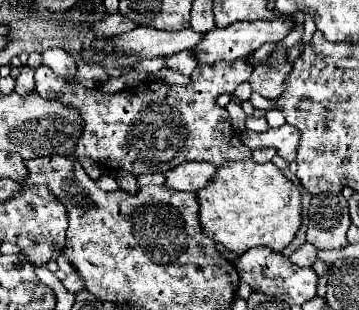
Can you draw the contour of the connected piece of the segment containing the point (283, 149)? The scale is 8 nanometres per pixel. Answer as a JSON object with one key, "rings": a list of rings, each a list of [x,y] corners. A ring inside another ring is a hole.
{"rings":[[[284,124],[280,128],[270,128],[266,132],[244,132],[242,138],[244,142],[248,142],[248,148],[252,150],[256,150],[258,146],[270,146],[286,162],[294,162],[300,134],[294,130],[294,126]]]}

